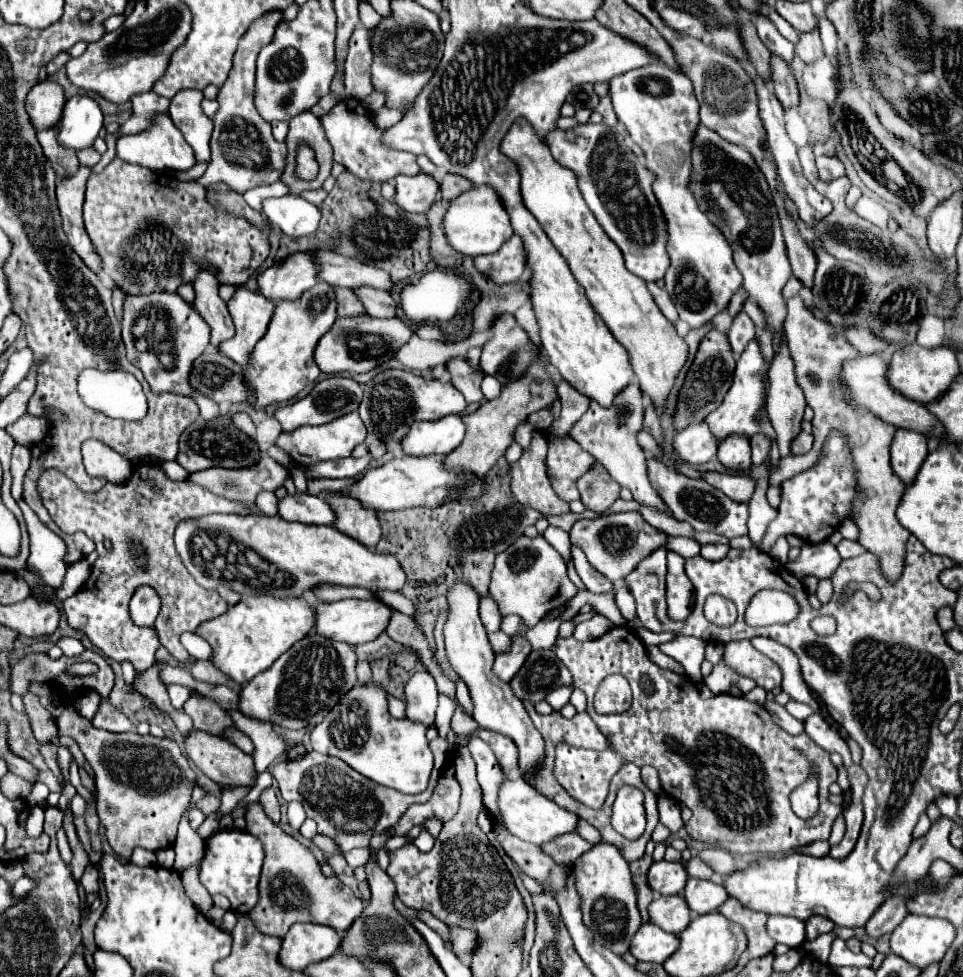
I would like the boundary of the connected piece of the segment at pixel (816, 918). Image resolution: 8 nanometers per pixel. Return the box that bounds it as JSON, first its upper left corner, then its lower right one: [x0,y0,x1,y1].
[806,915,834,941]

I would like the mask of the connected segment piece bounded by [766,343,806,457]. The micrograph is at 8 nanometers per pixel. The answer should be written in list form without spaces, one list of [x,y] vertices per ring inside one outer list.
[[[782,343],[780,355],[774,357],[770,371],[768,371],[768,379],[770,379],[770,387],[768,387],[768,399],[766,399],[766,411],[768,417],[772,421],[772,427],[778,435],[778,447],[780,447],[780,455],[786,457],[790,455],[790,445],[792,441],[800,435],[802,431],[802,415],[806,409],[806,401],[804,401],[804,393],[800,391],[798,383],[796,383],[796,375],[794,375],[794,367],[792,367],[792,357],[788,355],[788,345]]]

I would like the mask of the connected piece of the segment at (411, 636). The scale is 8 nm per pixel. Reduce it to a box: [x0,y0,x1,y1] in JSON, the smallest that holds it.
[386,611,456,697]

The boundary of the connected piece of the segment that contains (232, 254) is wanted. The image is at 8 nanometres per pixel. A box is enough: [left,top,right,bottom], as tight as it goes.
[84,159,270,295]

